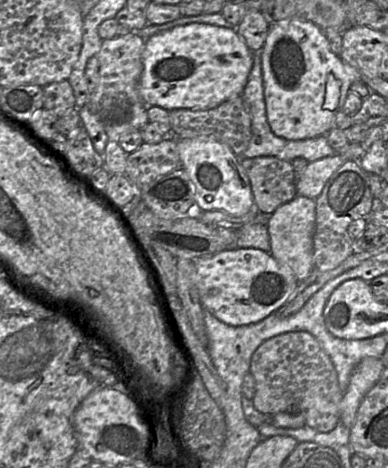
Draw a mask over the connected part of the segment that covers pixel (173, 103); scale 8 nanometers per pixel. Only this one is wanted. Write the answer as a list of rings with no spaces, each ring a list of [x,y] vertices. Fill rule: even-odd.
[[[191,23],[160,32],[145,41],[142,54],[143,72],[139,93],[147,106],[173,109],[209,110],[221,103],[242,95],[253,66],[253,52],[239,36],[236,28],[211,24]]]

